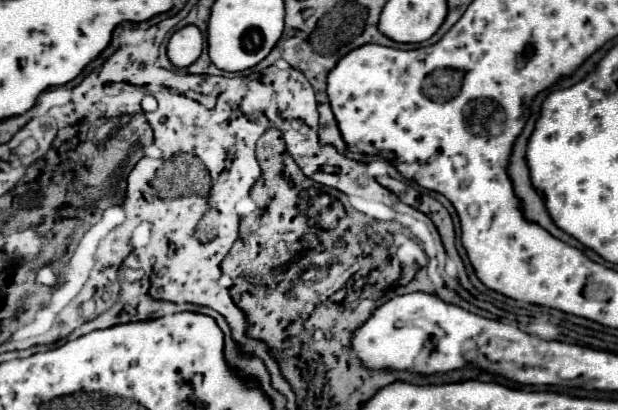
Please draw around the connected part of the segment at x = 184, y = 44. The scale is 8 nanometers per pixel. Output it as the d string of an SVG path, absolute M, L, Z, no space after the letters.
M186 25L184 29L176 31L168 41L168 57L176 67L192 65L202 53L202 33L194 25Z

